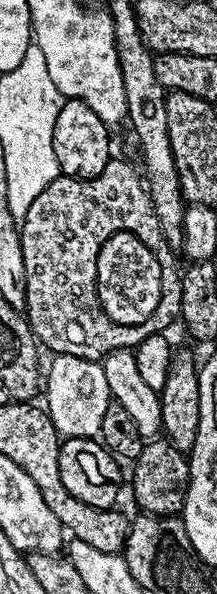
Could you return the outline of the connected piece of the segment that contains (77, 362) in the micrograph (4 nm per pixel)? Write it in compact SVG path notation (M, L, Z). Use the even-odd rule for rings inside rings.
M58 353L50 363L50 372L44 375L44 410L49 415L59 436L68 439L92 439L102 434L104 412L112 401L108 377L104 377L101 362L90 357L76 357Z

